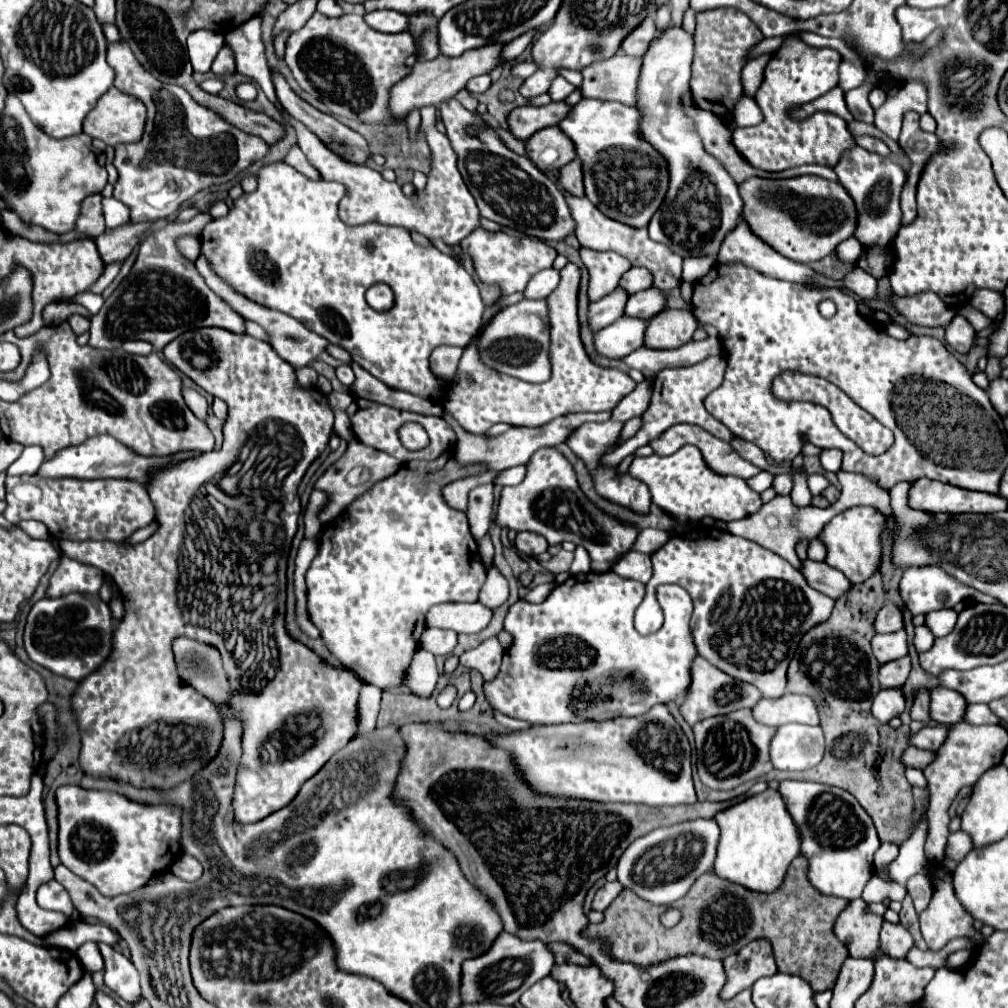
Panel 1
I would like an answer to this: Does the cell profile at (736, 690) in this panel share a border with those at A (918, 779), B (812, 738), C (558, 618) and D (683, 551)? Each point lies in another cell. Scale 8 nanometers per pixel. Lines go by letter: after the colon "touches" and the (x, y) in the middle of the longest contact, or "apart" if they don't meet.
A: apart
B: apart
C: touches (691, 676)
D: touches (732, 676)

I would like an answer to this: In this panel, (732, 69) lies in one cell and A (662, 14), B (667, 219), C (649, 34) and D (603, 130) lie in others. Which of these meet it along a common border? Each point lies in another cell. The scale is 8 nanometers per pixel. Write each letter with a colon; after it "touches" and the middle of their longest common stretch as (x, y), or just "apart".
A: apart
B: touches (691, 63)
C: apart
D: apart

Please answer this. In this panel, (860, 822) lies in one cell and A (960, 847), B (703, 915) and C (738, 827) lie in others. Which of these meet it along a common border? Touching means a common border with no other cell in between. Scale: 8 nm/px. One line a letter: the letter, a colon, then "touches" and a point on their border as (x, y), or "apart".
A: apart
B: touches (815, 887)
C: touches (793, 819)

